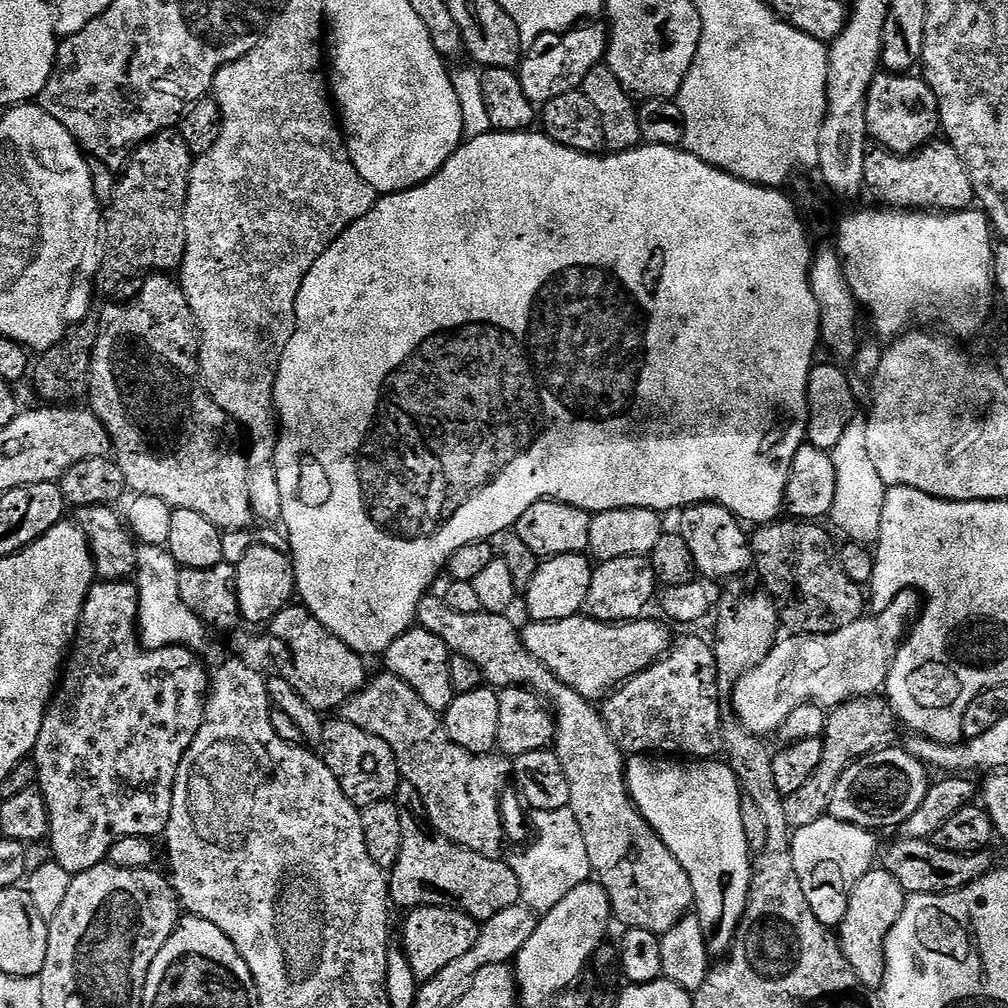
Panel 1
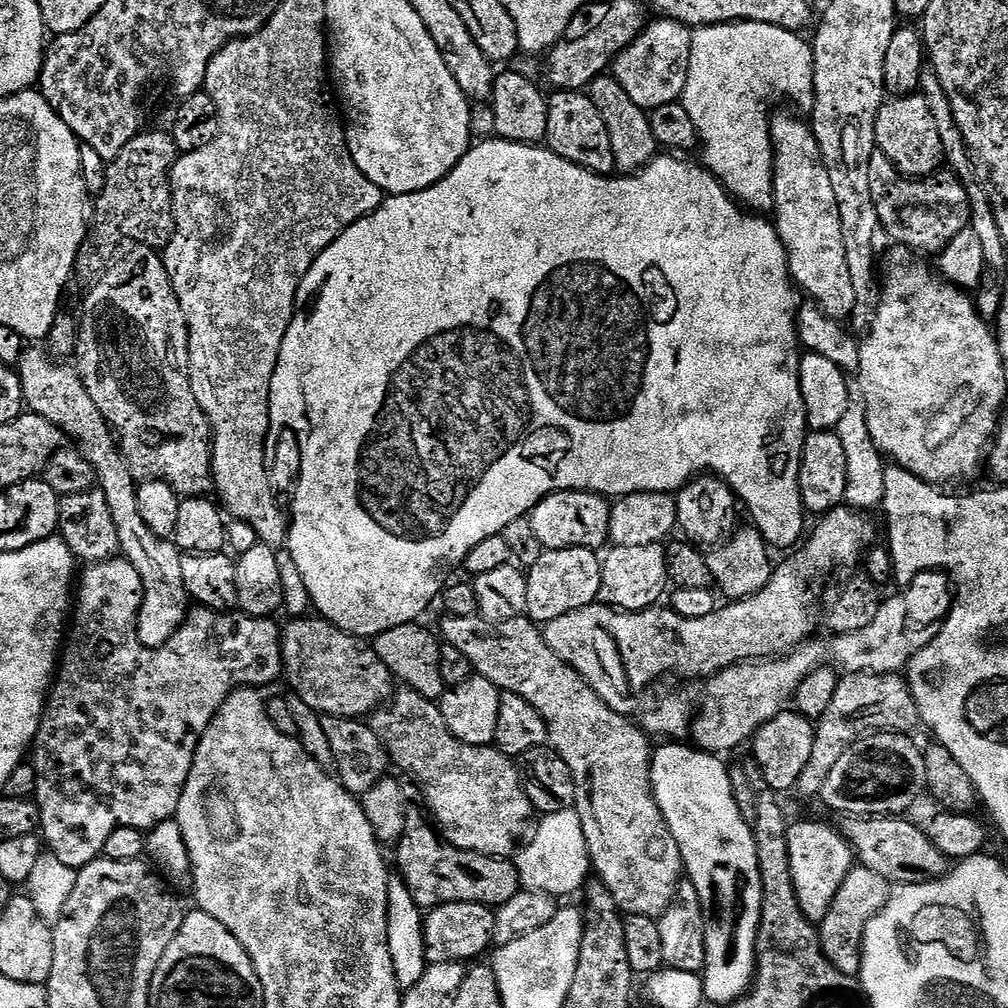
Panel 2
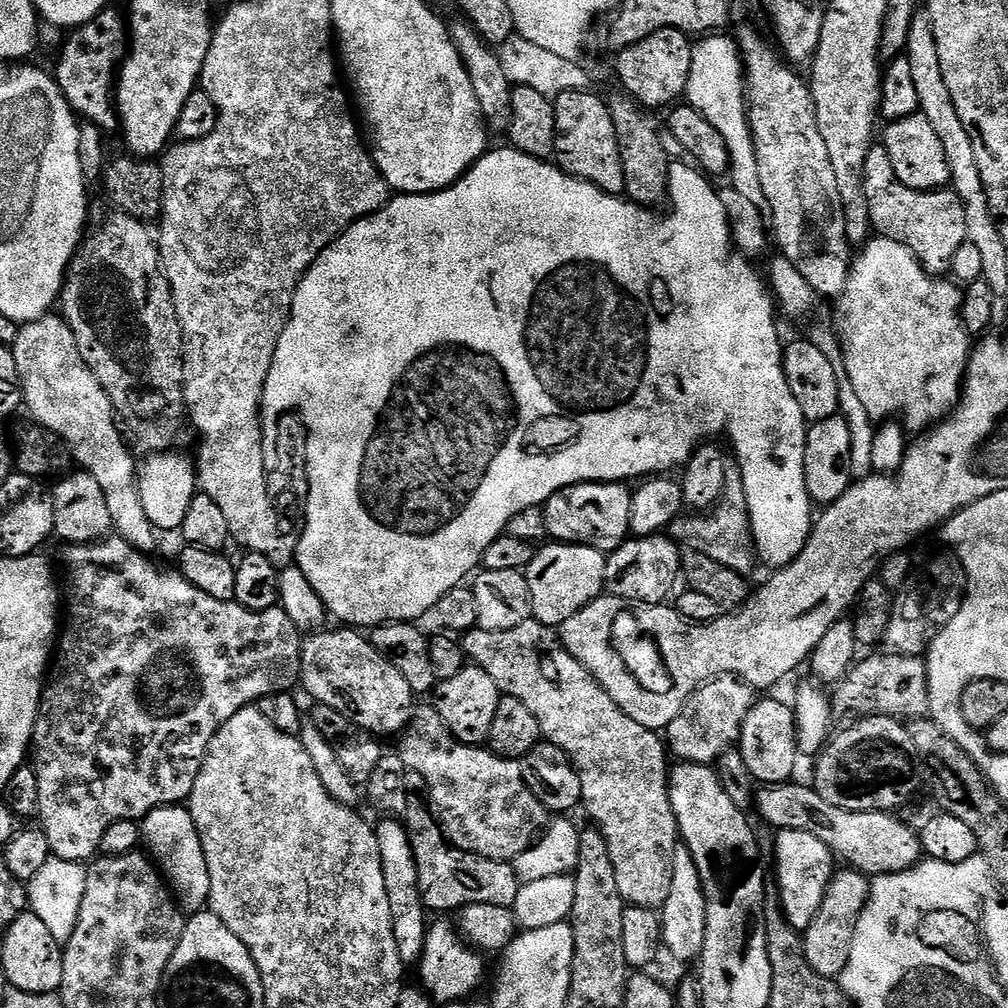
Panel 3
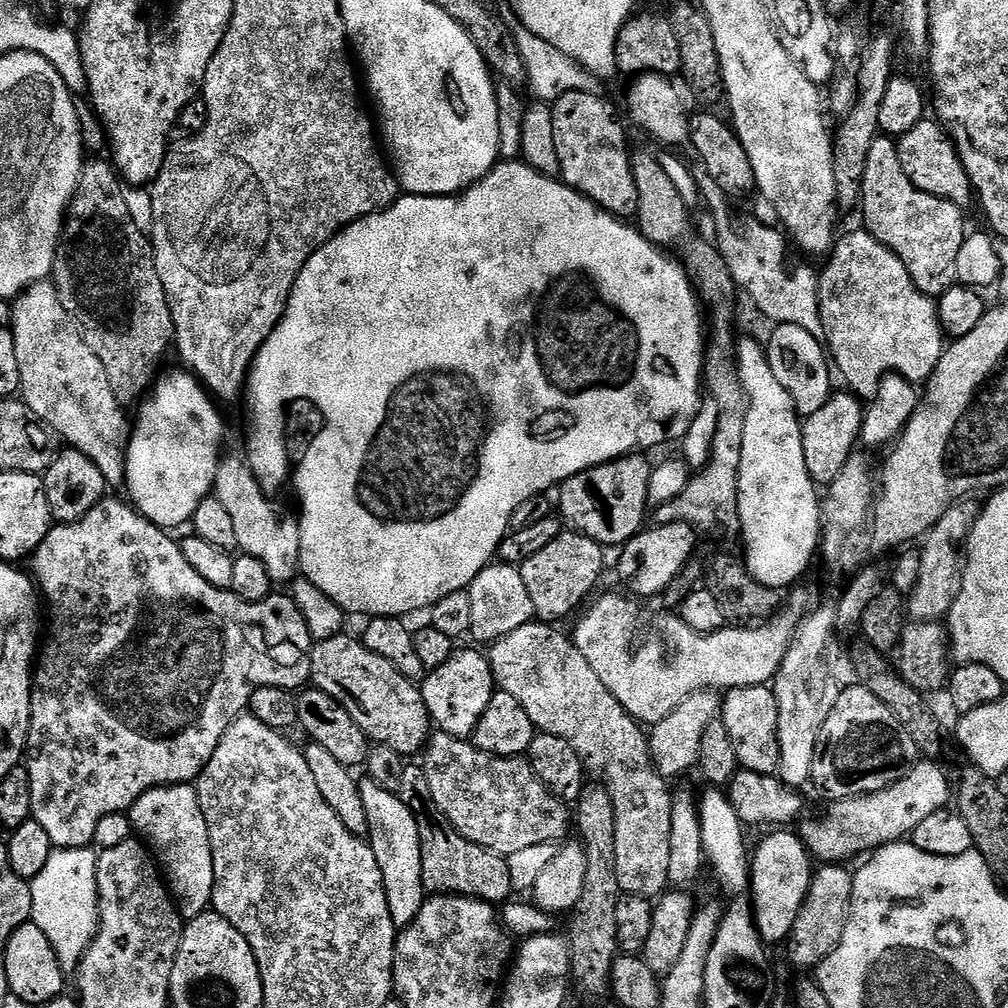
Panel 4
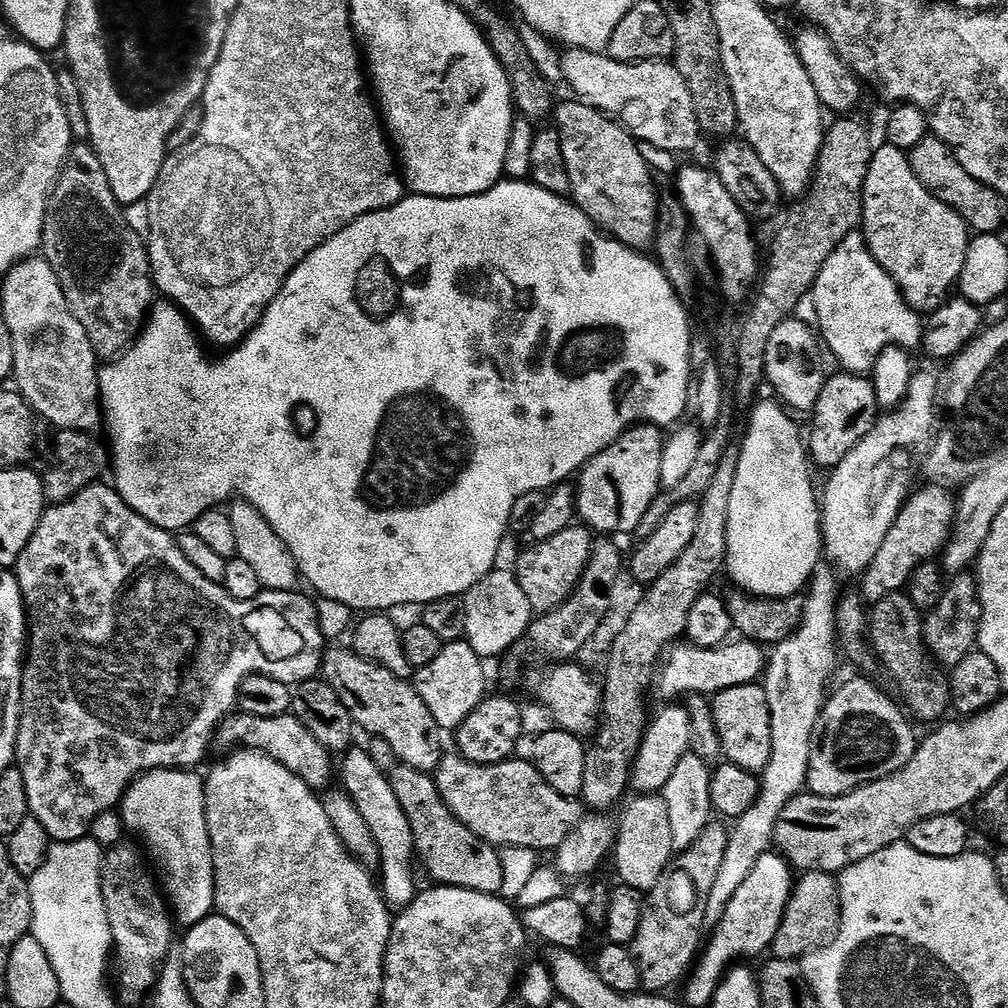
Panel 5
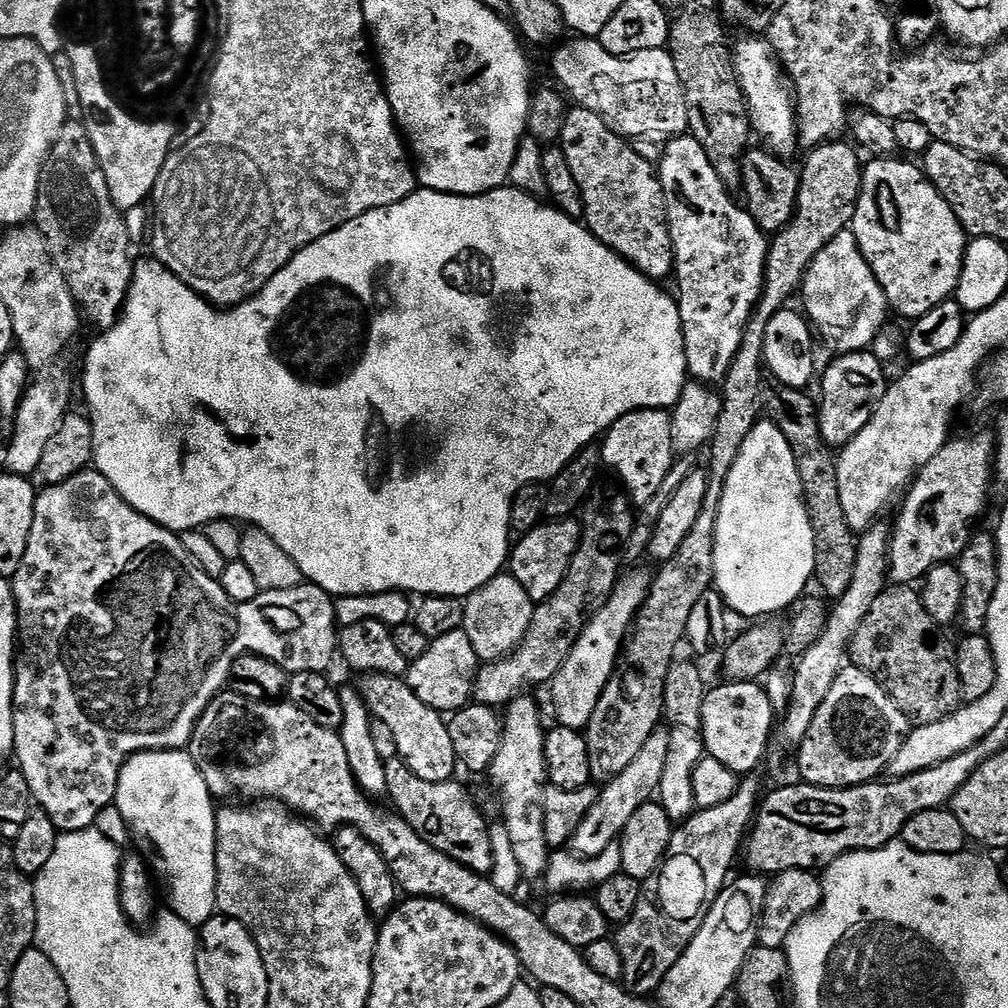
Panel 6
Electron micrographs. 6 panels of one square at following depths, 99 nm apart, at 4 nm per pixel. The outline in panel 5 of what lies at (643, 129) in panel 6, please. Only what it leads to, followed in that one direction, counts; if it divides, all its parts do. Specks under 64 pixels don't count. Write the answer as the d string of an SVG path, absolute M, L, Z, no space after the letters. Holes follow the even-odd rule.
M568 48L561 55L562 77L584 103L617 119L633 136L681 154L694 149L702 133L693 113L693 98L675 63L660 60L620 63L605 53Z

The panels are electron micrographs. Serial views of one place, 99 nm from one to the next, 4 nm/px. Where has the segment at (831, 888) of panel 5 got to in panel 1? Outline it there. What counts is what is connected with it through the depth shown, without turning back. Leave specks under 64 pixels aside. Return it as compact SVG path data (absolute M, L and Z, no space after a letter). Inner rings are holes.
M882 866L873 867L865 874L862 882L854 886L846 916L842 918L838 929L838 939L842 954L862 983L873 990L884 983L884 943L904 909L906 893L903 886Z

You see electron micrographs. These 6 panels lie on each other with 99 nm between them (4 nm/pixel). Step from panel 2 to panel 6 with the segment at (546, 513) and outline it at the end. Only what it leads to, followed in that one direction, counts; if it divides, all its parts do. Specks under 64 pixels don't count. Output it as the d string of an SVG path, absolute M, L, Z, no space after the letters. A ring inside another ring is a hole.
M643 408L627 412L610 426L602 437L600 459L603 467L617 476L633 505L642 506L658 494L666 474L677 463L678 453L674 446L672 417L663 408Z

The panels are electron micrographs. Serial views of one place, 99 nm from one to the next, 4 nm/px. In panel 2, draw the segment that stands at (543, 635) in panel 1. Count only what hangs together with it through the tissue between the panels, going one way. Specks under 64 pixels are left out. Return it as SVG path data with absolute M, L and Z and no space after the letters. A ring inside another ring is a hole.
M848 506L823 513L817 519L820 521L817 522L816 529L807 533L802 546L791 553L793 556L775 565L766 587L750 598L733 600L717 607L716 612L706 614L706 618L682 618L668 606L648 608L645 612L622 612L597 602L582 606L582 610L562 614L562 618L554 618L543 625L544 641L550 646L550 650L554 650L554 654L558 654L558 658L562 658L562 662L569 664L592 687L594 694L598 694L598 698L602 698L602 702L606 702L610 710L614 710L619 716L631 717L636 708L632 692L650 687L655 680L660 680L671 672L676 676L711 678L732 664L779 658L805 643L816 628L816 612L808 608L808 584L826 579L839 568L852 568L855 564L857 567L863 561L868 549L877 543L876 528L868 516L871 515Z

